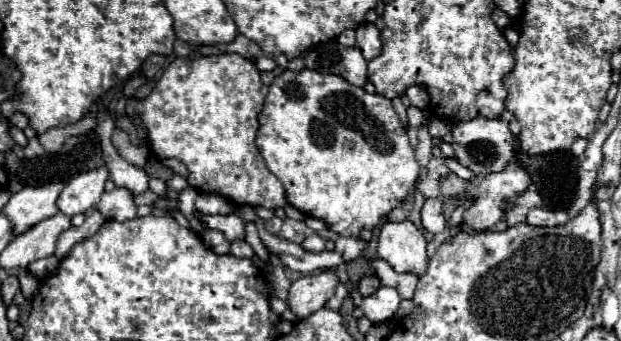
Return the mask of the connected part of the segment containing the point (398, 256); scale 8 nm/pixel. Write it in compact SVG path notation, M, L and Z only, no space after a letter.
M386 222L378 236L378 256L396 272L422 276L428 268L426 238L412 222Z

